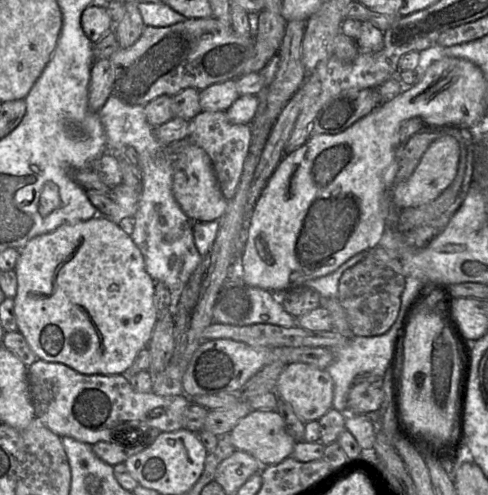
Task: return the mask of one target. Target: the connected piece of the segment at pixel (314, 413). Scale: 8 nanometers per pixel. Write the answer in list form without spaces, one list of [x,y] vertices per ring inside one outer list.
[[[294,362],[286,365],[282,370],[274,391],[279,398],[288,402],[295,414],[306,423],[319,420],[332,408],[334,383],[326,369]]]

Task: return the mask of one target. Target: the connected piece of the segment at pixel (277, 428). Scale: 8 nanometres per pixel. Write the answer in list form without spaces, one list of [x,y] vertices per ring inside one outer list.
[[[252,410],[229,435],[236,450],[252,455],[262,467],[279,464],[292,456],[296,444],[276,410]]]

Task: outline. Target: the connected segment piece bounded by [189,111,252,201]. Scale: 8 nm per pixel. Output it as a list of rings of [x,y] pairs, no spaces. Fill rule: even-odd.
[[[202,111],[190,120],[189,137],[208,154],[221,192],[227,201],[230,200],[236,192],[249,153],[252,141],[251,126],[231,123],[226,111]]]

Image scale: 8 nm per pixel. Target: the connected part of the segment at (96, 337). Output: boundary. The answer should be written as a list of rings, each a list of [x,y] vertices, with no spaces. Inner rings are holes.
[[[98,215],[95,216],[89,220],[86,221],[79,221],[76,223],[65,223],[52,232],[38,235],[32,239],[30,239],[23,248],[21,248],[19,251],[19,258],[17,260],[17,263],[14,268],[14,272],[17,276],[17,293],[16,296],[13,298],[14,302],[14,313],[17,323],[17,331],[20,332],[31,350],[34,352],[34,354],[37,356],[38,359],[44,360],[46,362],[56,362],[64,364],[73,370],[85,374],[85,375],[118,375],[118,374],[124,374],[127,369],[132,365],[134,362],[134,359],[136,358],[137,353],[148,346],[148,343],[150,341],[150,338],[152,336],[152,332],[154,330],[154,327],[158,321],[158,313],[154,304],[154,290],[155,290],[155,281],[151,278],[151,276],[147,273],[144,263],[144,258],[136,244],[133,242],[131,236],[127,233],[127,228],[121,225],[118,225],[114,222],[112,222],[108,217]]]

